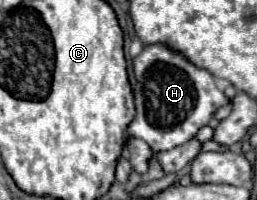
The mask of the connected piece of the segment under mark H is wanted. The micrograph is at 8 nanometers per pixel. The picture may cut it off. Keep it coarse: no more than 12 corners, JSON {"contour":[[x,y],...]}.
{"contour":[[165,43],[133,61],[127,131],[155,153],[227,103],[209,71]]}

